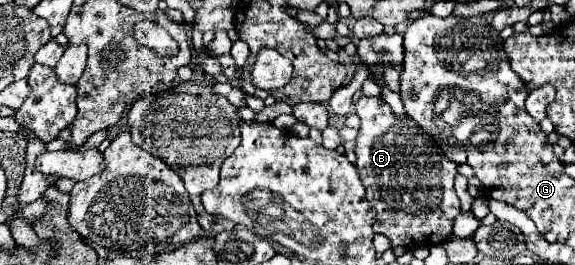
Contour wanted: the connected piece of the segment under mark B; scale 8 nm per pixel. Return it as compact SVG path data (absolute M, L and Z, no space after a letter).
M360 97L354 105L362 121L356 137L356 169L366 187L366 197L370 197L370 205L376 209L374 233L386 235L394 247L428 247L444 243L452 235L454 219L460 213L460 199L454 193L458 165L442 155L434 139L428 137L424 129L418 129L410 117L396 117L382 97Z

